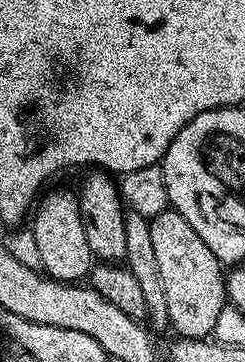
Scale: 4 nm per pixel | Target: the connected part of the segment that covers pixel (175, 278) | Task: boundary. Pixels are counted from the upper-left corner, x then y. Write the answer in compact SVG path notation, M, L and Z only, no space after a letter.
M169 208L149 219L149 224L156 264L160 268L160 281L164 283L164 297L168 299L170 330L178 333L177 337L182 340L209 339L221 310L228 304L227 275L223 263L219 262L212 248L200 240L196 228L192 228L180 212Z

